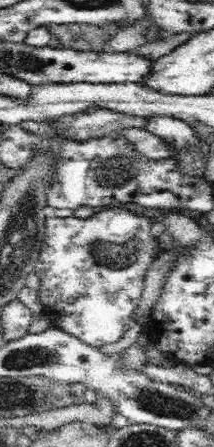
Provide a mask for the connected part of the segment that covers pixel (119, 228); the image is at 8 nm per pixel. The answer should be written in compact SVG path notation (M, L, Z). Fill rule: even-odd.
M109 207L98 209L85 219L76 216L46 218L45 241L35 265L35 273L40 279L38 297L43 313L53 327L99 349L103 345L117 343L131 330L147 270L162 251L158 239L151 234L153 222L125 208Z

